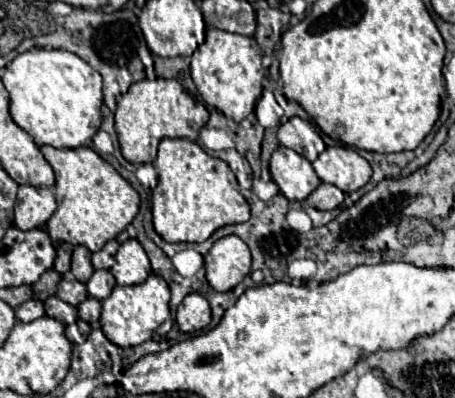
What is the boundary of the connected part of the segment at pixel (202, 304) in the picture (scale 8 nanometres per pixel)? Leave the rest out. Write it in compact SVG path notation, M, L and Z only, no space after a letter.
M192 292L178 306L176 322L182 332L198 332L198 330L206 328L210 324L210 320L212 320L210 304L202 294Z

